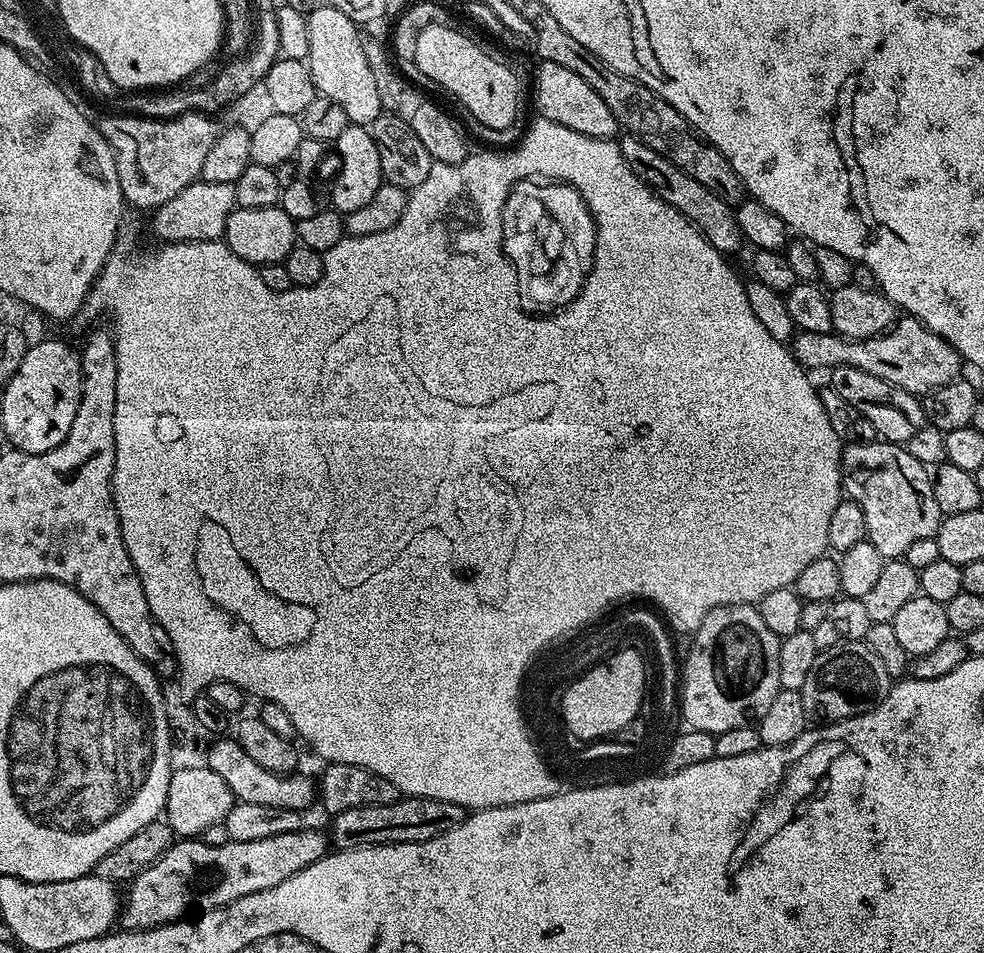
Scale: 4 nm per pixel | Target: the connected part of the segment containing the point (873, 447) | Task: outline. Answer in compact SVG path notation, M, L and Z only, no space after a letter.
M887 442L849 443L840 454L840 482L843 495L862 506L862 514L866 517L866 538L885 558L902 558L913 542L935 536L940 528L942 517L938 502L934 502L932 476L929 469L908 452L907 447Z

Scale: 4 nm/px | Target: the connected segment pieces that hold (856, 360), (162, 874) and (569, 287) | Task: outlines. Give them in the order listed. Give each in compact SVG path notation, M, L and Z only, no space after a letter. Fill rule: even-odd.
M907 314L901 315L896 323L881 336L865 340L845 340L830 331L826 334L797 331L790 341L790 355L801 369L825 368L831 370L842 366L854 366L874 374L902 390L920 398L925 394L946 386L961 375L962 361L954 346L946 342L922 321Z
M305 826L290 834L274 834L274 838L258 838L258 842L229 840L222 846L206 846L200 838L180 838L142 874L127 885L118 924L121 929L141 932L160 924L175 924L201 912L220 910L246 894L258 894L286 882L298 870L314 866L330 851L330 840L316 828Z
M517 180L514 187L509 190L504 203L502 234L504 252L508 256L508 261L514 266L516 279L520 282L523 303L529 309L537 308L532 310L540 314L551 314L568 307L576 299L576 295L584 287L584 281L588 279L588 273L592 270L592 259L596 253L596 223L592 221L590 210L576 188L559 182ZM530 202L532 210L524 210L524 206L528 206ZM548 262L556 262L556 266L552 266L556 272L550 272Z

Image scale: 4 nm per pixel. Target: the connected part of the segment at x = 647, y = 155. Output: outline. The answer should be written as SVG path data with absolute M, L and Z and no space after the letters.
M624 134L619 137L618 143L622 150L622 158L626 158L626 166L630 166L630 170L634 170L634 174L638 174L641 182L647 188L652 189L659 200L674 206L674 210L682 213L708 239L710 246L714 246L725 254L739 250L740 244L742 245L742 237L740 228L736 225L736 213L733 205L729 204L727 200L718 198L718 194L714 194L714 190L706 190L706 186L702 186L702 182L694 182L694 178L690 178L690 174L678 170L678 166L674 166L674 162L670 162L662 154L658 154L658 150L650 150L650 146L646 146L646 142Z

